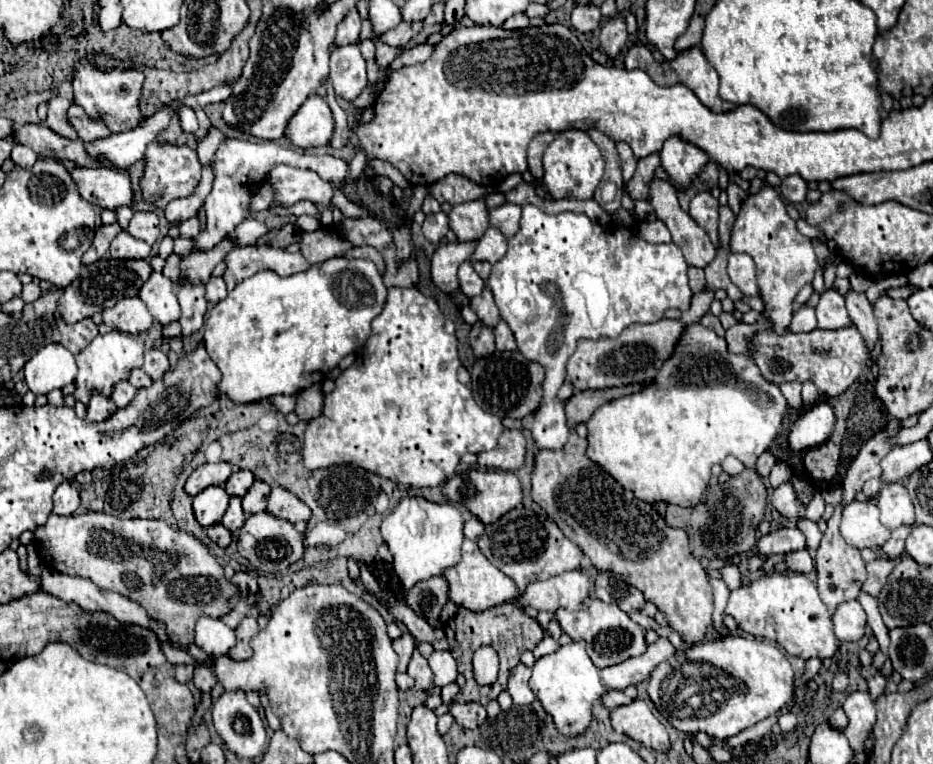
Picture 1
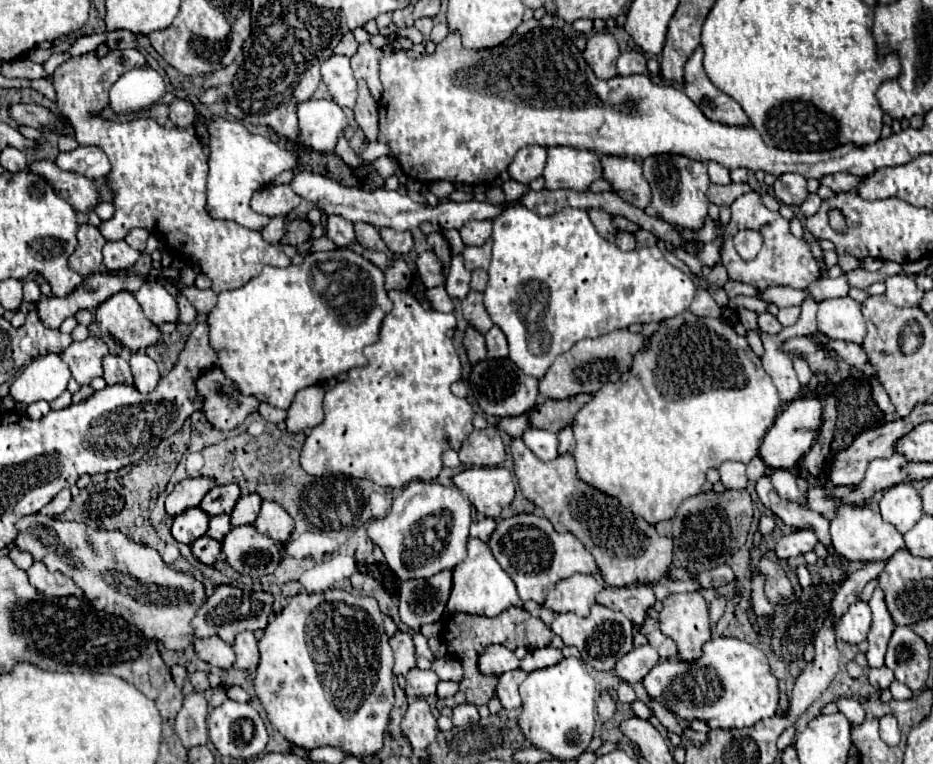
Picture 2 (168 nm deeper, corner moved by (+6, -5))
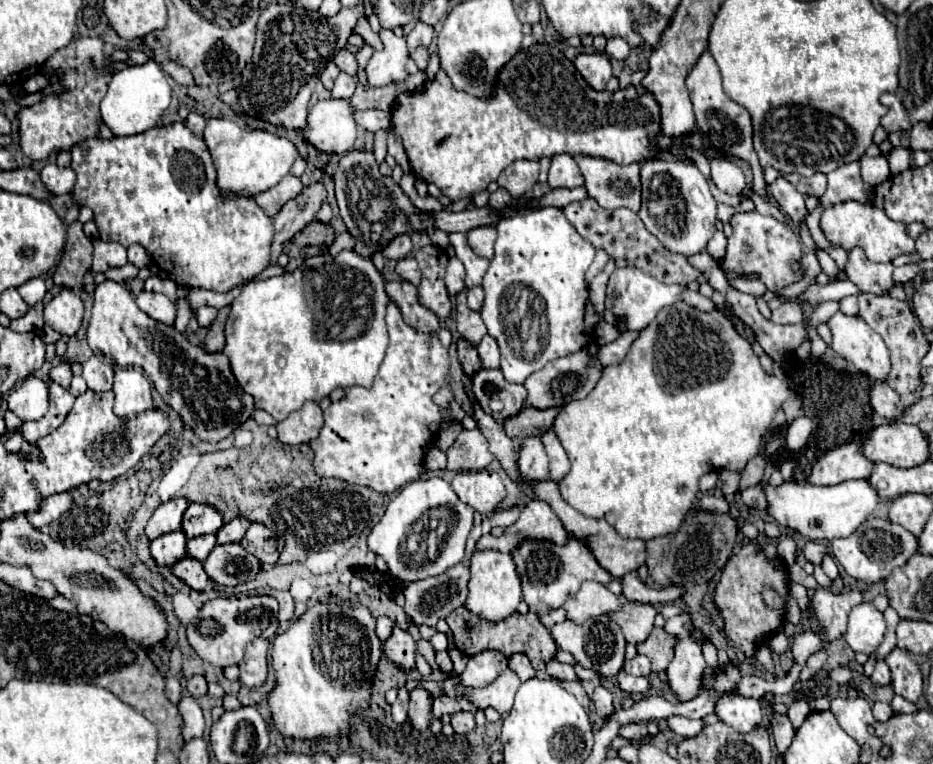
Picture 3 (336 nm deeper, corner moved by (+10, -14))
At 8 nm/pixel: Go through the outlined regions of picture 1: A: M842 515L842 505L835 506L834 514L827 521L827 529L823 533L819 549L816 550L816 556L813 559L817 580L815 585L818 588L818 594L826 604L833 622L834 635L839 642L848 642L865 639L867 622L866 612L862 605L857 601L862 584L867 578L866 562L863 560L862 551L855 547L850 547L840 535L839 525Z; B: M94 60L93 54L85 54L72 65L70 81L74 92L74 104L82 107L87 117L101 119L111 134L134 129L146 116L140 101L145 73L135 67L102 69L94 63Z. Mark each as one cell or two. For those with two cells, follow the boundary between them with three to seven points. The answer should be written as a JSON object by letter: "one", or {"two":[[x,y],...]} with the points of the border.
{"A":{"two":[[856,599],[851,598],[842,602],[834,610],[833,616]]},"B":"one"}

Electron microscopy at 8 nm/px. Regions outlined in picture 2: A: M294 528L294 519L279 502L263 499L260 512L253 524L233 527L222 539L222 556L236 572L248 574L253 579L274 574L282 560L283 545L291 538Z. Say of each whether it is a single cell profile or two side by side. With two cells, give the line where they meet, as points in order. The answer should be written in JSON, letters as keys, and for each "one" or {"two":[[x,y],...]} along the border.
{"A":{"two":[[252,525],[267,534],[282,545]]}}

